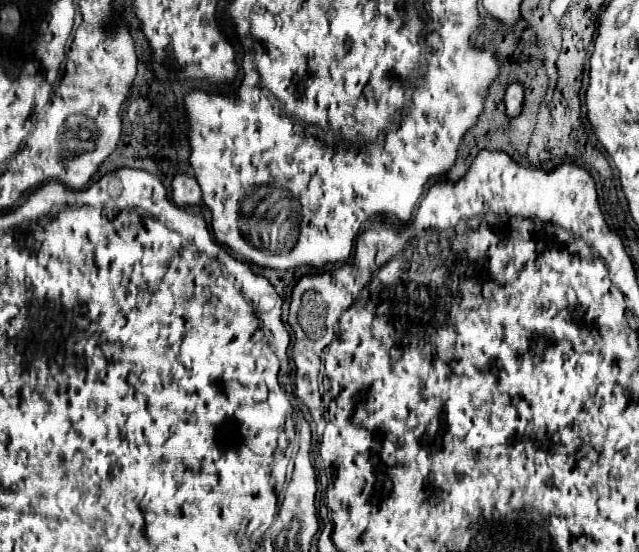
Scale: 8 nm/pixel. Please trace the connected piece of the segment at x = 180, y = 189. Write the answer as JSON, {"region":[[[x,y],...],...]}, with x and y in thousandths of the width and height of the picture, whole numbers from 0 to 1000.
{"region":[[[283,313],[271,324],[271,364],[283,375],[308,371],[315,364],[315,342],[311,342],[305,321]]]}

